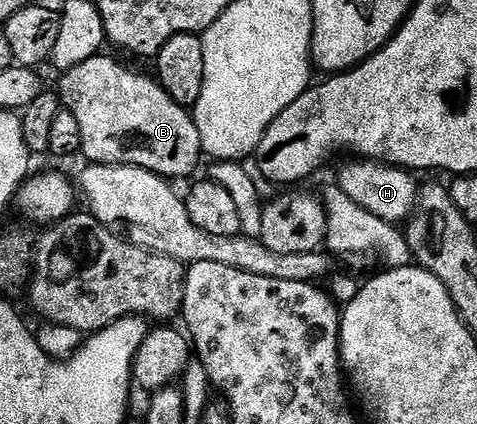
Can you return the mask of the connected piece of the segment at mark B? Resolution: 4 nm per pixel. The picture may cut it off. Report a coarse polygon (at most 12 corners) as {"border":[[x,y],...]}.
{"border":[[106,57],[61,75],[81,157],[167,180],[204,158],[193,113]]}

